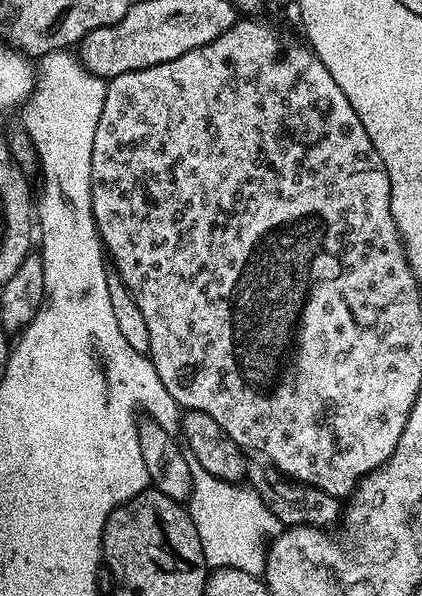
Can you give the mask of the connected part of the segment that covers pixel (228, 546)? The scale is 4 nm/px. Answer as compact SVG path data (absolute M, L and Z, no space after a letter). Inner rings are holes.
M192 460L192 491L189 507L205 562L213 567L213 557L229 557L221 567L241 570L245 574L262 576L271 540L280 536L283 529L269 505L252 488L223 481L211 475L200 463ZM233 521L241 521L241 529L233 533ZM245 561L245 565L241 565Z

